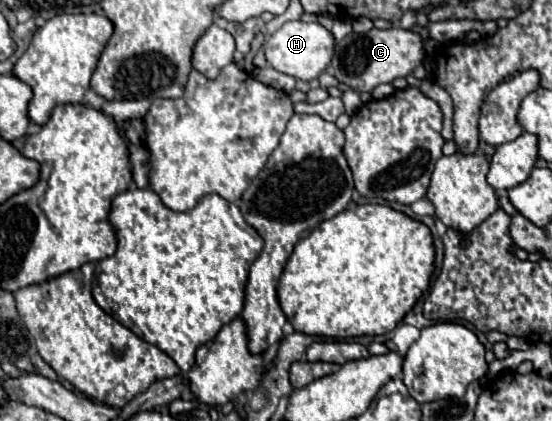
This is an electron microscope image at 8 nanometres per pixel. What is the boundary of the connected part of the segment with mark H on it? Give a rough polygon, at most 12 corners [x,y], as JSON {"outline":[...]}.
{"outline":[[287,21],[263,45],[267,63],[317,79],[335,37],[319,23]]}

